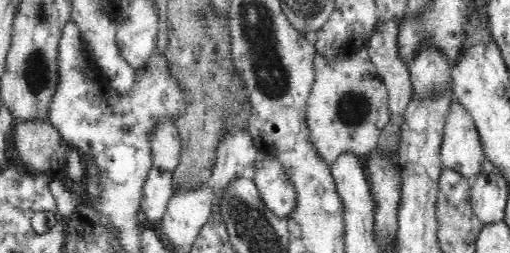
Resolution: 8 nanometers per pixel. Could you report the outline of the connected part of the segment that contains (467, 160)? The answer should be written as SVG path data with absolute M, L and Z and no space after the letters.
M454 99L453 104L451 104L451 110L449 110L449 113L445 117L440 153L443 167L457 172L470 184L473 184L477 180L477 177L483 173L481 168L483 168L483 162L487 159L481 146L478 130L472 116L467 113L467 110L456 99Z

